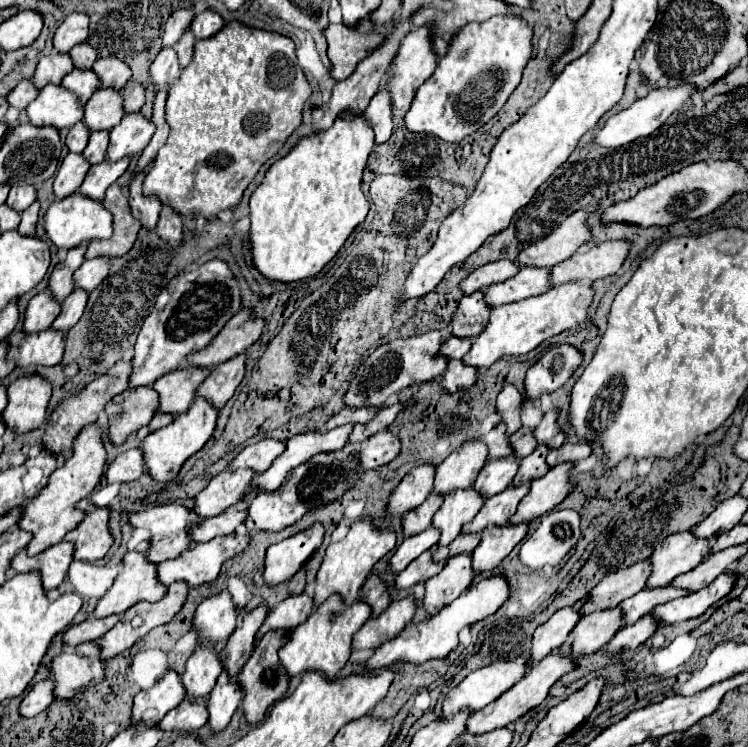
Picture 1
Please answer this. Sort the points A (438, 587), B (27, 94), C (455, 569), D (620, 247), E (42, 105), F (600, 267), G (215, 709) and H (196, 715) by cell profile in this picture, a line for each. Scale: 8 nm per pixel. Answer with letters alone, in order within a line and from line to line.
A C
B
D F
E
G
H

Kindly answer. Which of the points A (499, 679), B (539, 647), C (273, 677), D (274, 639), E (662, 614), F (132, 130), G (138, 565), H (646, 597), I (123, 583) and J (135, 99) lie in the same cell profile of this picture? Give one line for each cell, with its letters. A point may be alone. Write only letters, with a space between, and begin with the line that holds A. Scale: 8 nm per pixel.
A
B
C D
E
F
G I
H
J

